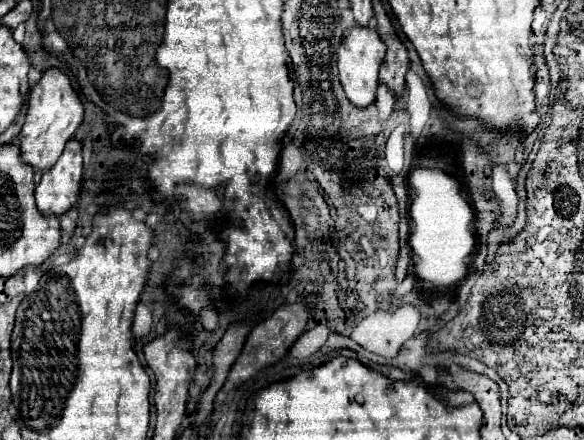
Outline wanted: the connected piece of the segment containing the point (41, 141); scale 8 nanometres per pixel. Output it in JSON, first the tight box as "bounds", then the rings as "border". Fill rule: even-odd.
{"bounds":[18,69,84,173],"border":[[[48,69],[38,81],[38,85],[30,91],[26,123],[18,135],[22,163],[28,163],[30,167],[34,167],[34,171],[40,173],[50,171],[50,167],[54,167],[66,143],[72,139],[74,131],[82,123],[82,117],[84,117],[82,103],[74,93],[68,77],[58,69]]]}

